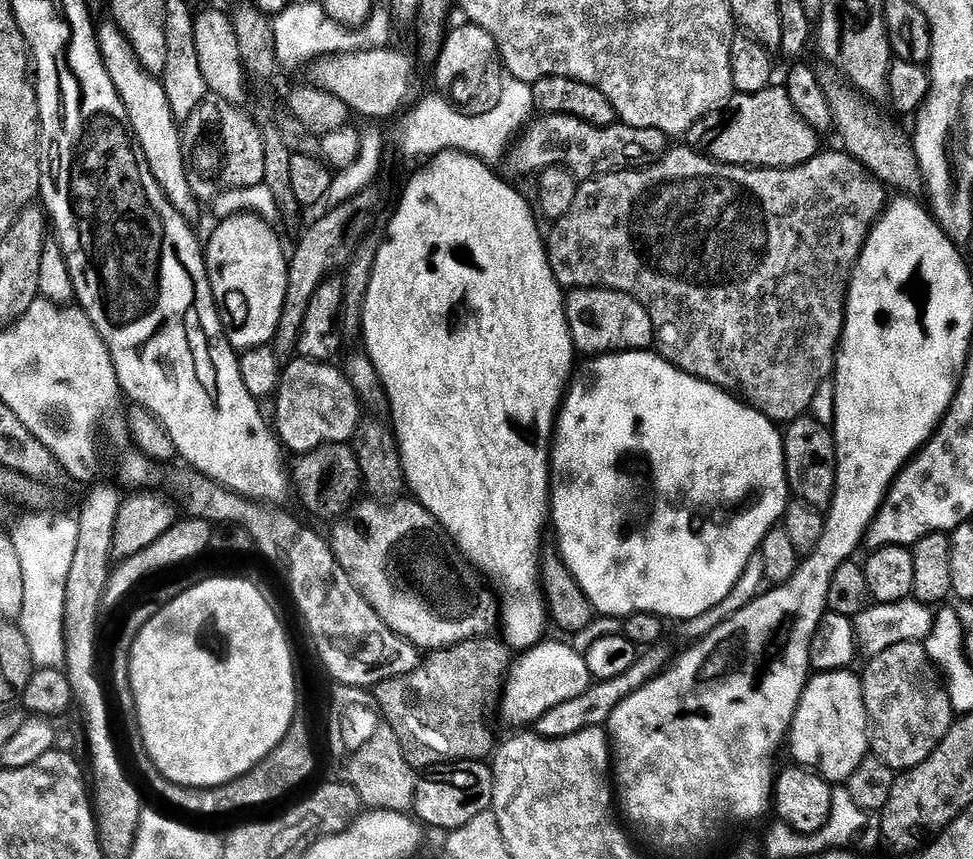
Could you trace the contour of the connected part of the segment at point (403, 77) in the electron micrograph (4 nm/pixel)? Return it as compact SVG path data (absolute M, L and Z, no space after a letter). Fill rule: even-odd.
M388 46L367 47L323 59L319 63L321 87L340 97L355 115L358 113L366 118L388 118L394 115L401 108L408 92L417 57L390 49Z

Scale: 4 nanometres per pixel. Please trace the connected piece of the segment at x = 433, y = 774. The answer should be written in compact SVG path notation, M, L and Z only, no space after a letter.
M479 760L439 764L425 771L416 781L415 815L432 828L462 828L478 815L491 809L495 785L496 777L493 776L491 767Z

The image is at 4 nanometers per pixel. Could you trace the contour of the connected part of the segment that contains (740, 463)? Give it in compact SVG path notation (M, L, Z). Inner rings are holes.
M645 350L609 352L607 356L597 356L589 359L584 373L581 376L579 373L571 381L556 422L554 443L550 453L550 468L555 476L550 484L550 520L553 525L556 523L556 536L560 539L558 548L563 560L601 617L604 615L627 618L635 612L652 612L655 616L663 616L669 621L685 622L706 614L712 607L722 603L747 570L749 563L747 559L728 560L728 511L736 508L738 531L746 531L752 516L756 516L757 530L760 534L767 533L773 523L771 520L776 507L784 510L790 503L789 497L784 497L784 491L790 488L790 476L784 466L786 453L783 437L773 421L766 419L755 408L745 406L724 389L707 384L705 380L699 380L689 372L683 372L663 355L655 356L654 353L655 351Z

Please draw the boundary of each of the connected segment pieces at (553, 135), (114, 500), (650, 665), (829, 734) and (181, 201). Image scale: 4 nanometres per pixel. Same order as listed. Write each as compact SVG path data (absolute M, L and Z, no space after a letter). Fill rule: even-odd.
M546 114L538 119L540 120L535 119L513 143L506 158L511 168L524 176L534 172L540 174L552 167L564 167L574 178L583 182L614 171L631 171L628 164L628 144L624 144L624 140L628 140L628 132L636 132L636 136L640 136L640 144L636 144L636 148L640 148L640 156L636 156L636 170L639 170L656 163L664 155L666 151L664 144L668 142L668 138L662 131L631 127L629 124L617 122L605 128L608 132L608 148L604 148L604 156L600 156L600 160L608 160L608 164L604 164L604 168L588 168L588 156L584 156L584 152L588 152L588 136L592 136L592 132L597 132L598 127L573 116ZM616 136L620 136L620 156L624 156L620 164L612 164L612 148L616 148ZM644 152L652 152L652 156L644 156Z
M100 484L88 494L77 517L78 546L73 555L72 570L66 580L66 673L73 701L82 708L83 727L92 724L106 724L106 744L86 744L90 750L94 746L108 746L108 734L114 730L114 720L93 666L96 660L96 640L98 638L98 616L102 613L105 586L111 576L114 556L113 534L117 524L118 510L121 509L123 495L117 485Z
M652 646L645 652L648 652L645 656L644 653L637 655L634 666L626 674L622 674L618 678L593 683L582 694L546 710L546 714L542 714L542 718L536 721L535 731L546 738L557 740L558 738L566 738L570 734L578 734L587 728L599 728L607 725L608 719L614 714L614 710L630 693L637 692L642 685L650 683L655 676L659 676L668 667L670 655L668 656L664 646Z
M855 671L816 672L804 685L800 705L786 737L801 768L810 768L833 785L843 785L870 754L873 733L864 701L864 681Z
M112 28L106 29L105 32L103 29L99 33L100 52L112 71L112 81L132 123L132 132L140 144L143 159L151 163L154 178L174 209L178 210L178 214L182 214L190 225L196 226L200 220L202 201L195 196L188 181L190 168L188 164L184 165L186 157L181 125L172 116L163 83L140 67L131 47L126 46L125 41L118 38L117 29Z

